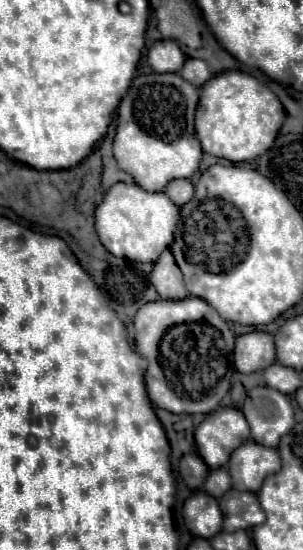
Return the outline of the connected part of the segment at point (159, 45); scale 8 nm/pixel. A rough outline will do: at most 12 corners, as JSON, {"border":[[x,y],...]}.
{"border":[[171,39],[149,49],[155,73],[177,73],[187,59]]}

